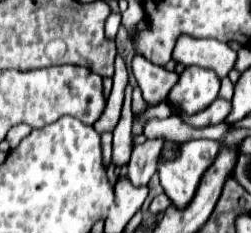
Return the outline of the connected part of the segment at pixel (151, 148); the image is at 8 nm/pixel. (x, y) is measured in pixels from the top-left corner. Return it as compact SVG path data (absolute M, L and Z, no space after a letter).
M147 139L145 143L133 147L131 161L129 161L129 179L133 179L135 185L149 183L149 179L157 171L155 161L163 145L165 145L165 139Z

